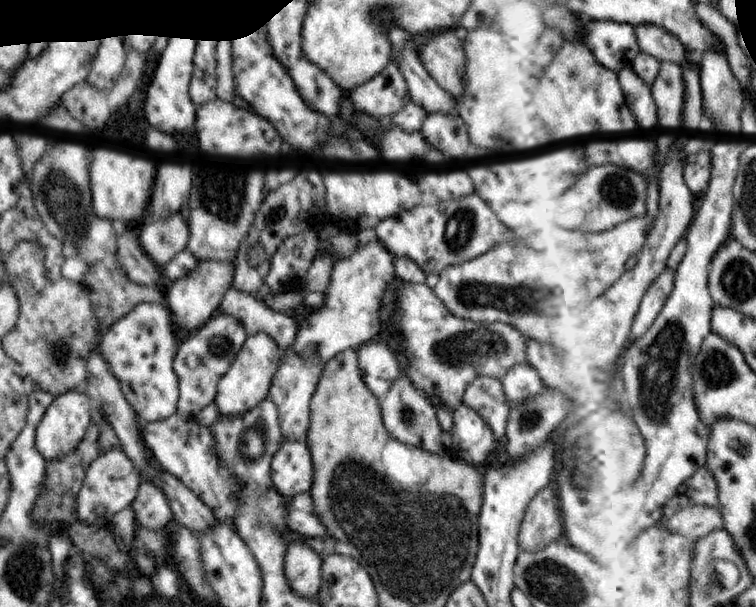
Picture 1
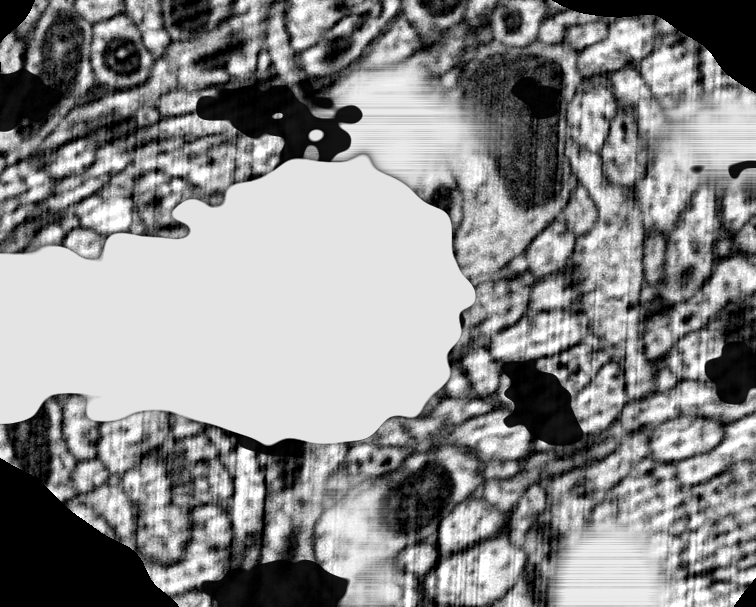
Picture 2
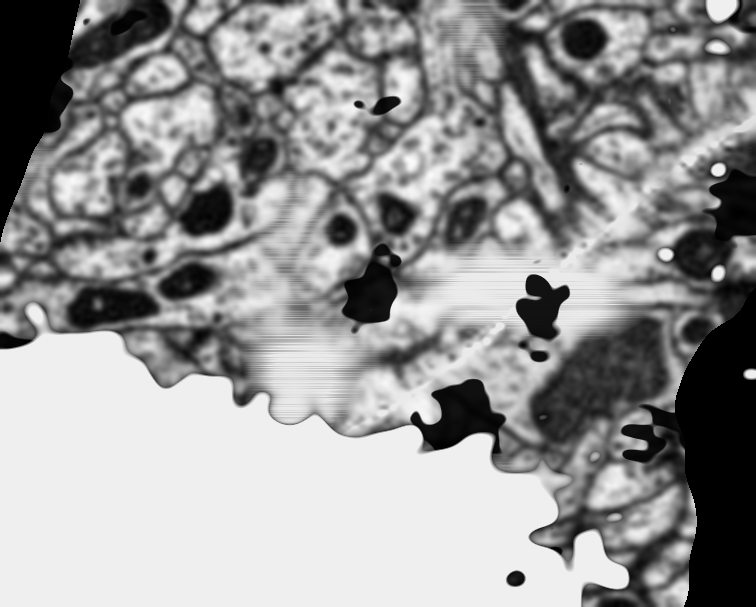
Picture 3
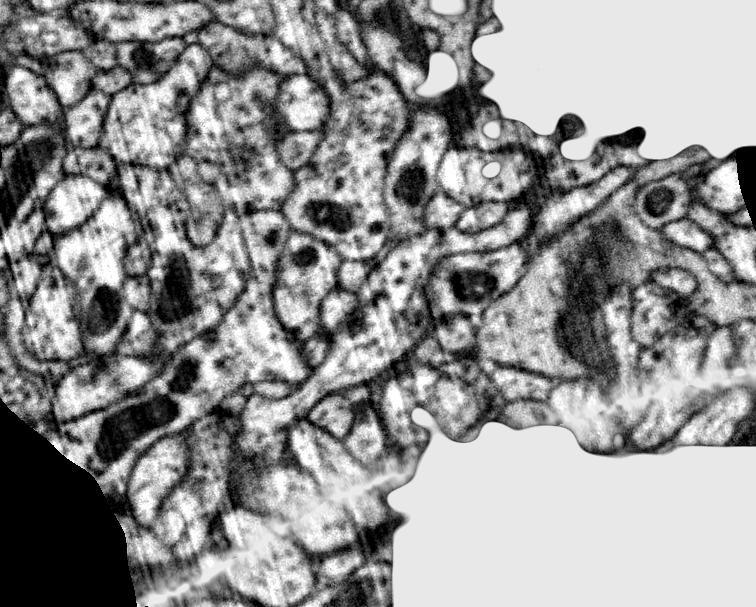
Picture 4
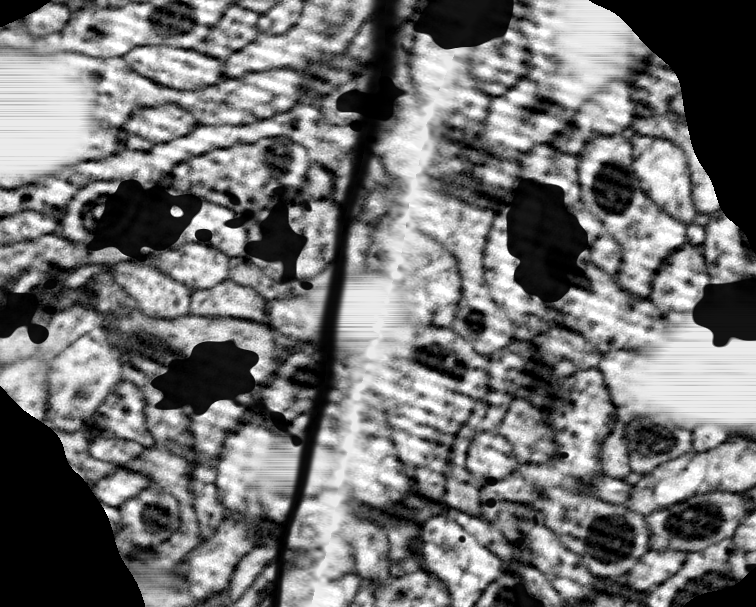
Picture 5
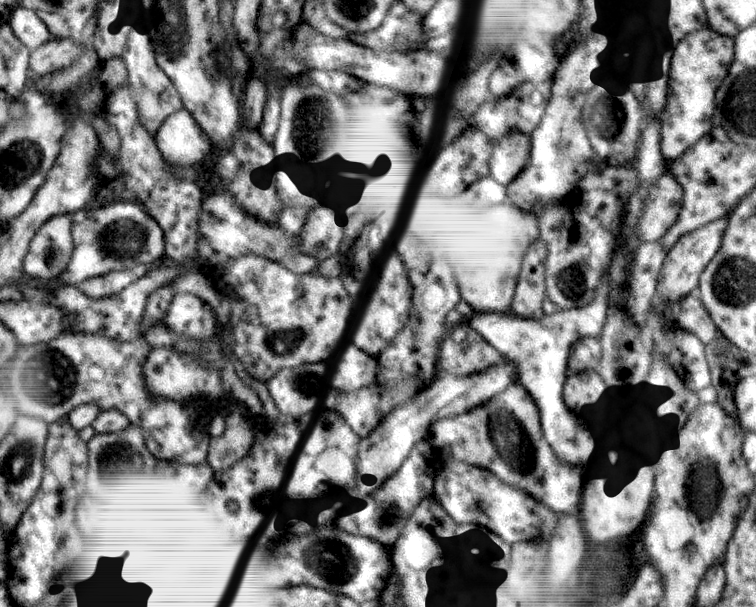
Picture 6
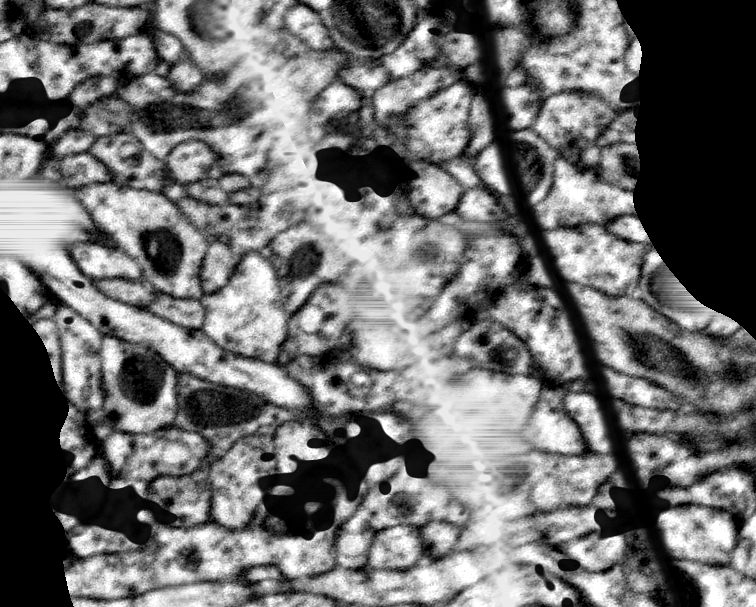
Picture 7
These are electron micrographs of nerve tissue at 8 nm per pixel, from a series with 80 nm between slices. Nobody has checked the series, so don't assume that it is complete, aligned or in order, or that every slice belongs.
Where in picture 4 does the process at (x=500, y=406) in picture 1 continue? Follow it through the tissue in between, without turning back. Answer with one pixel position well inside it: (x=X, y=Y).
(x=442, y=212)

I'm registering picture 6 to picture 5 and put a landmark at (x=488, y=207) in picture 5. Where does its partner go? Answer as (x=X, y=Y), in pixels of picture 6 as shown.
(x=368, y=447)

